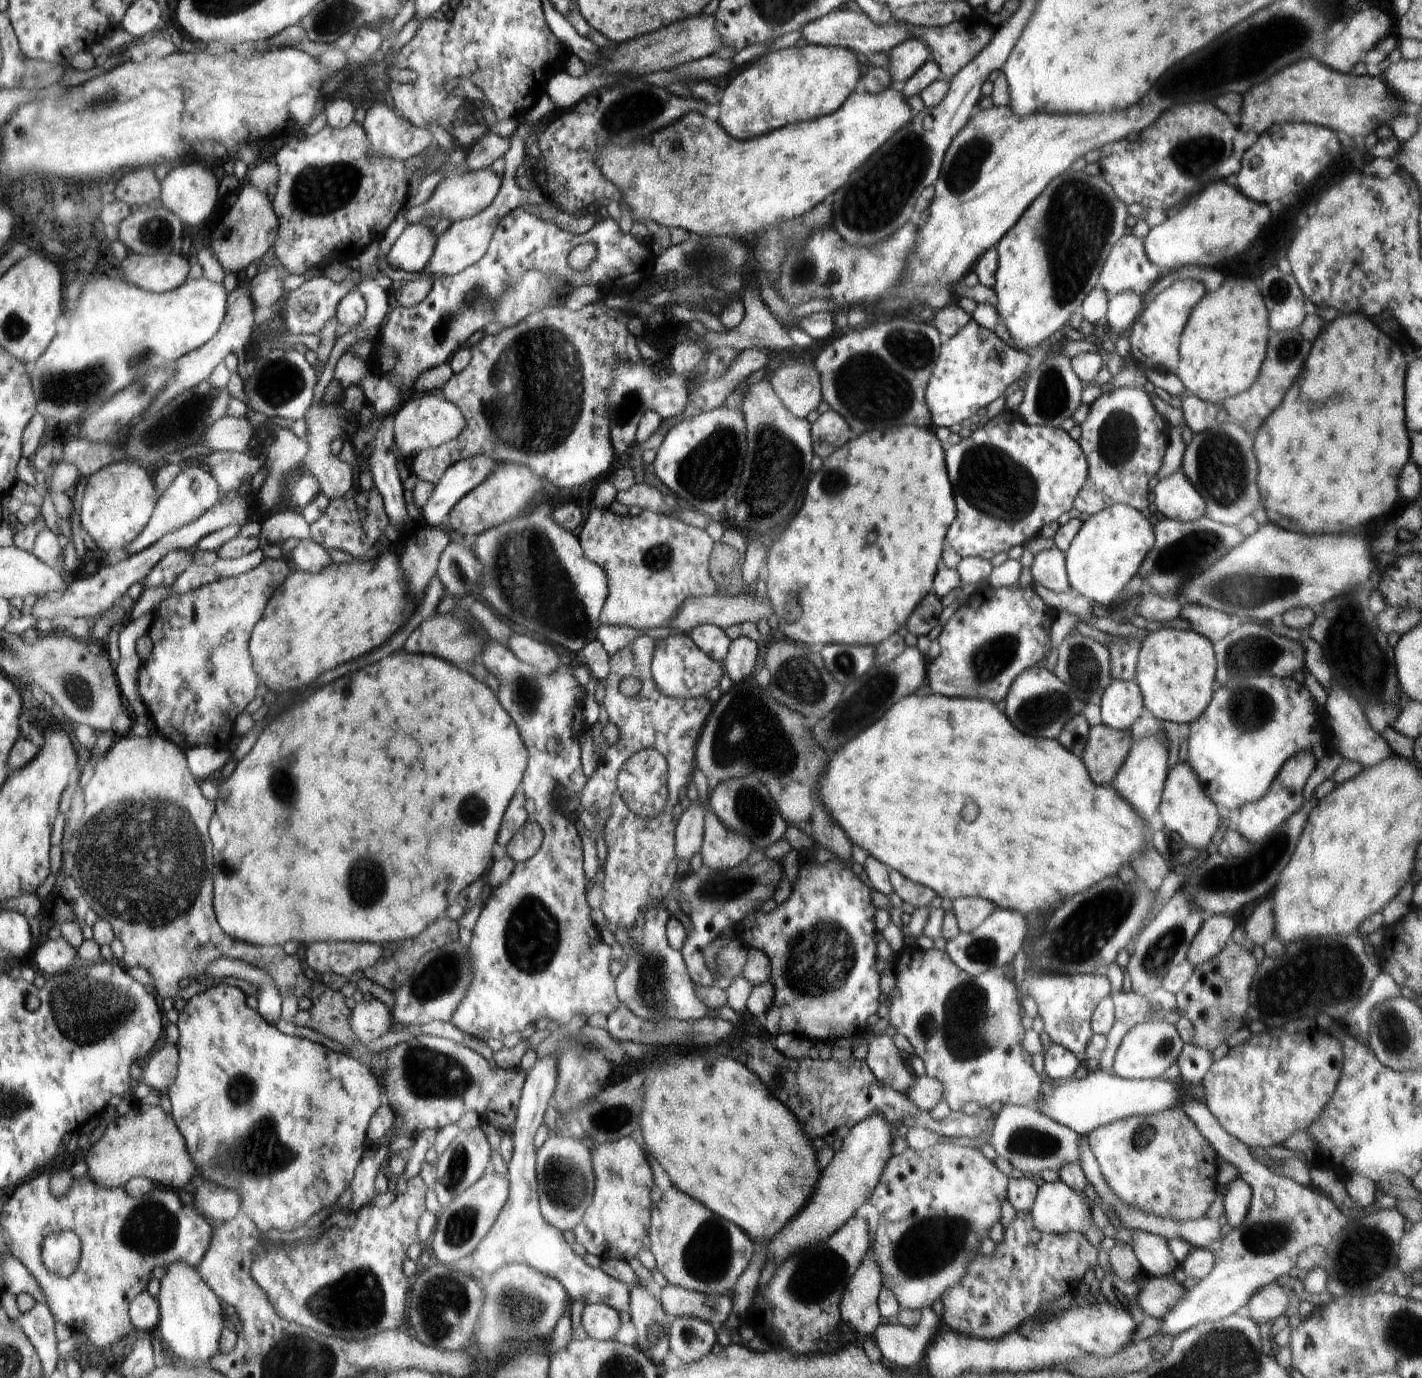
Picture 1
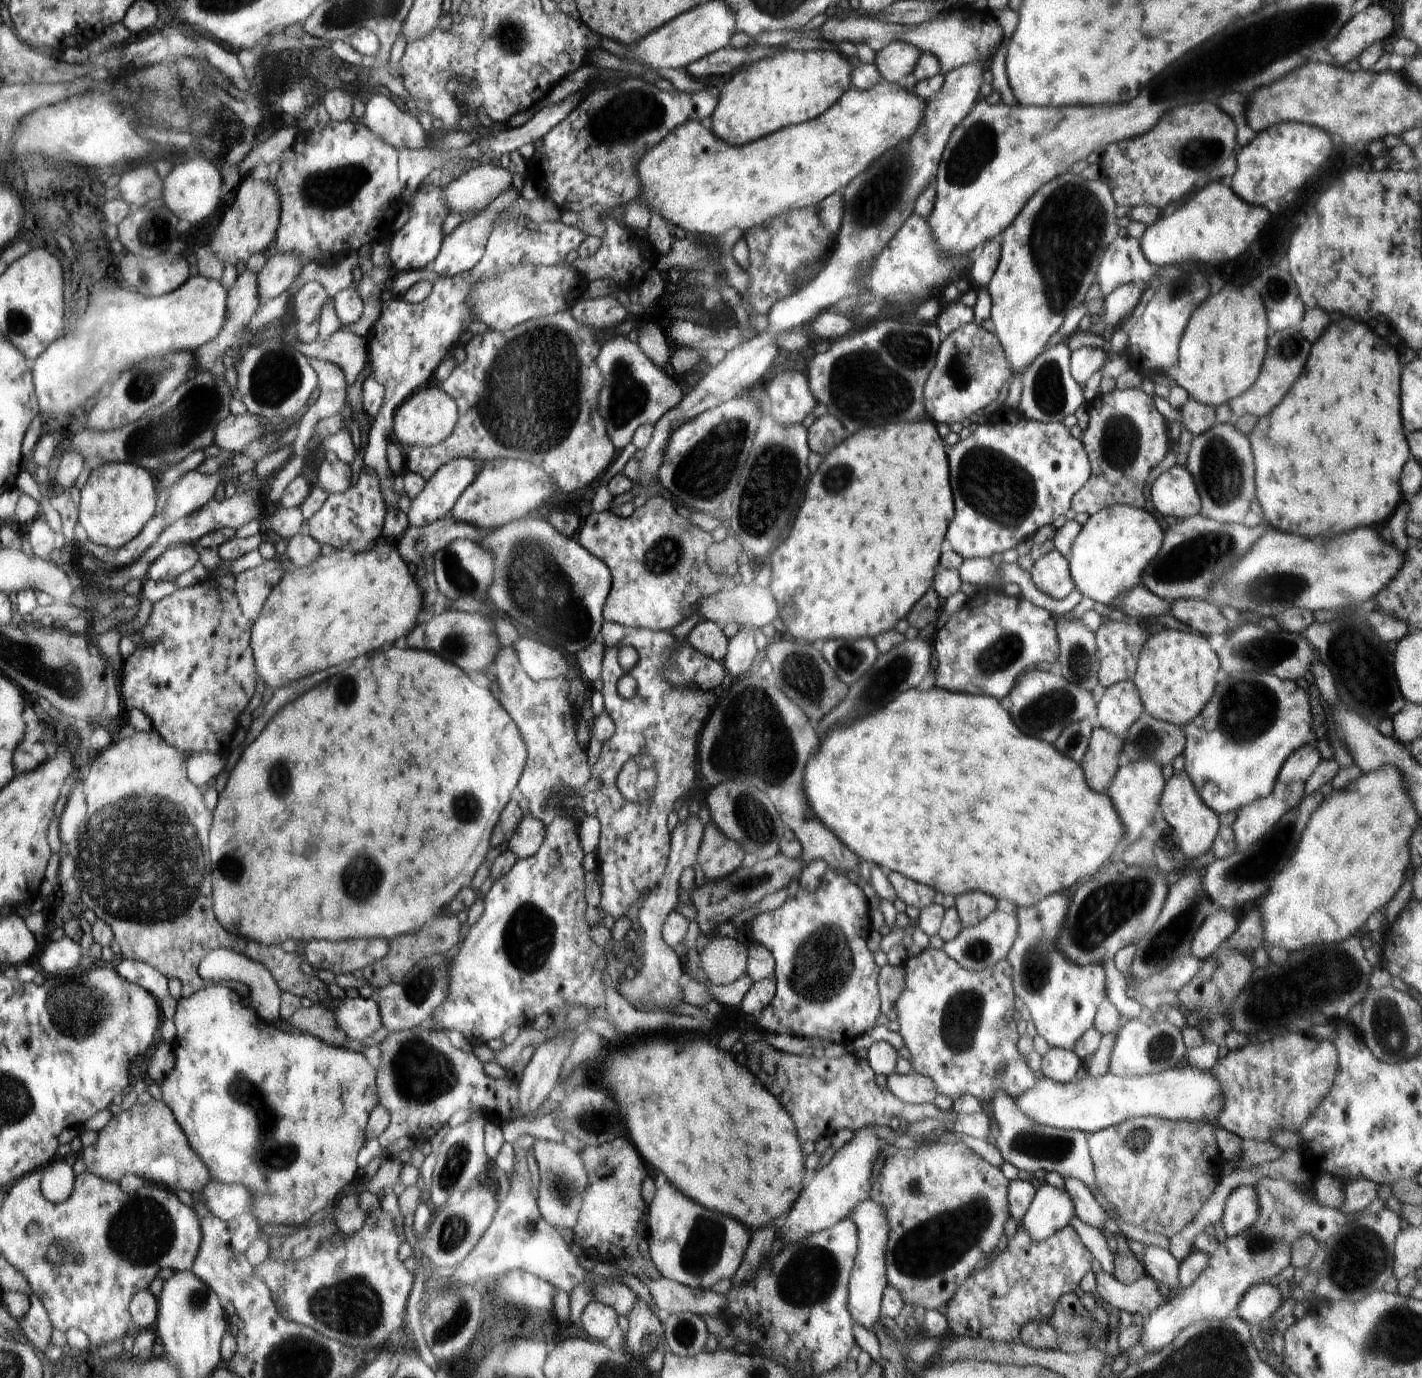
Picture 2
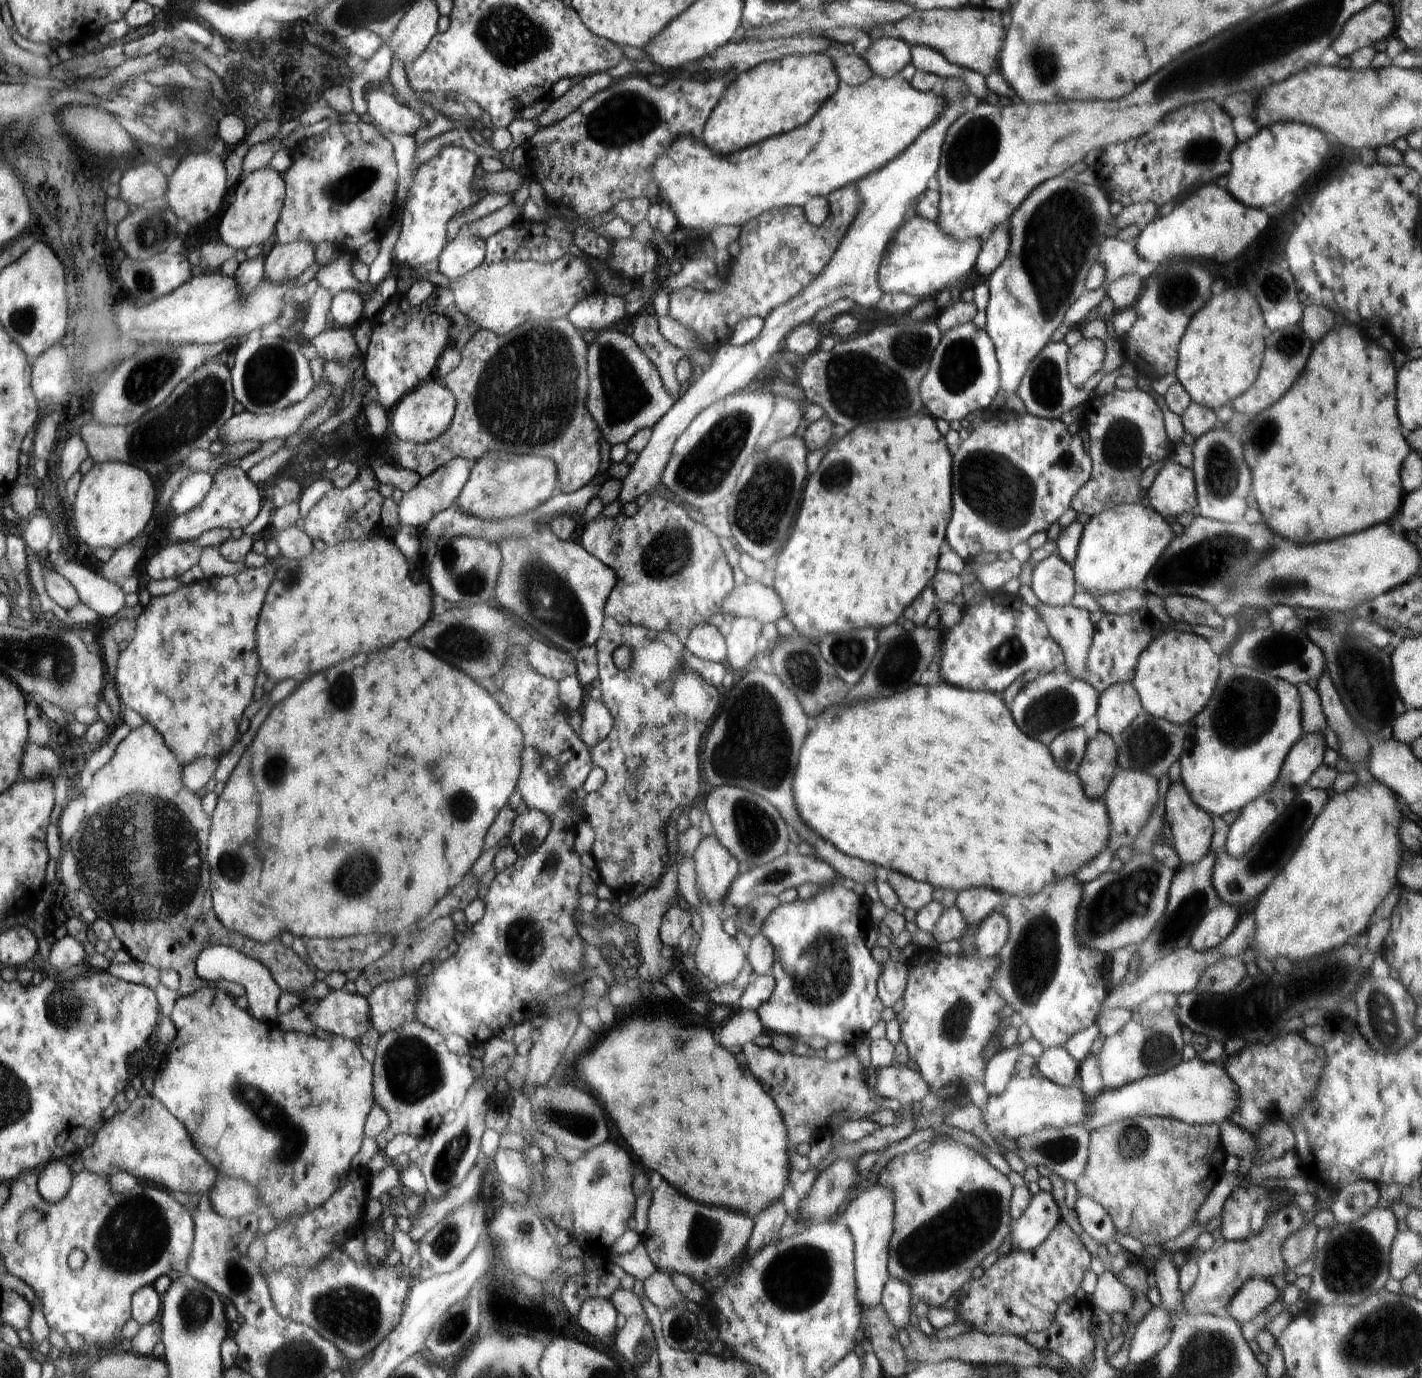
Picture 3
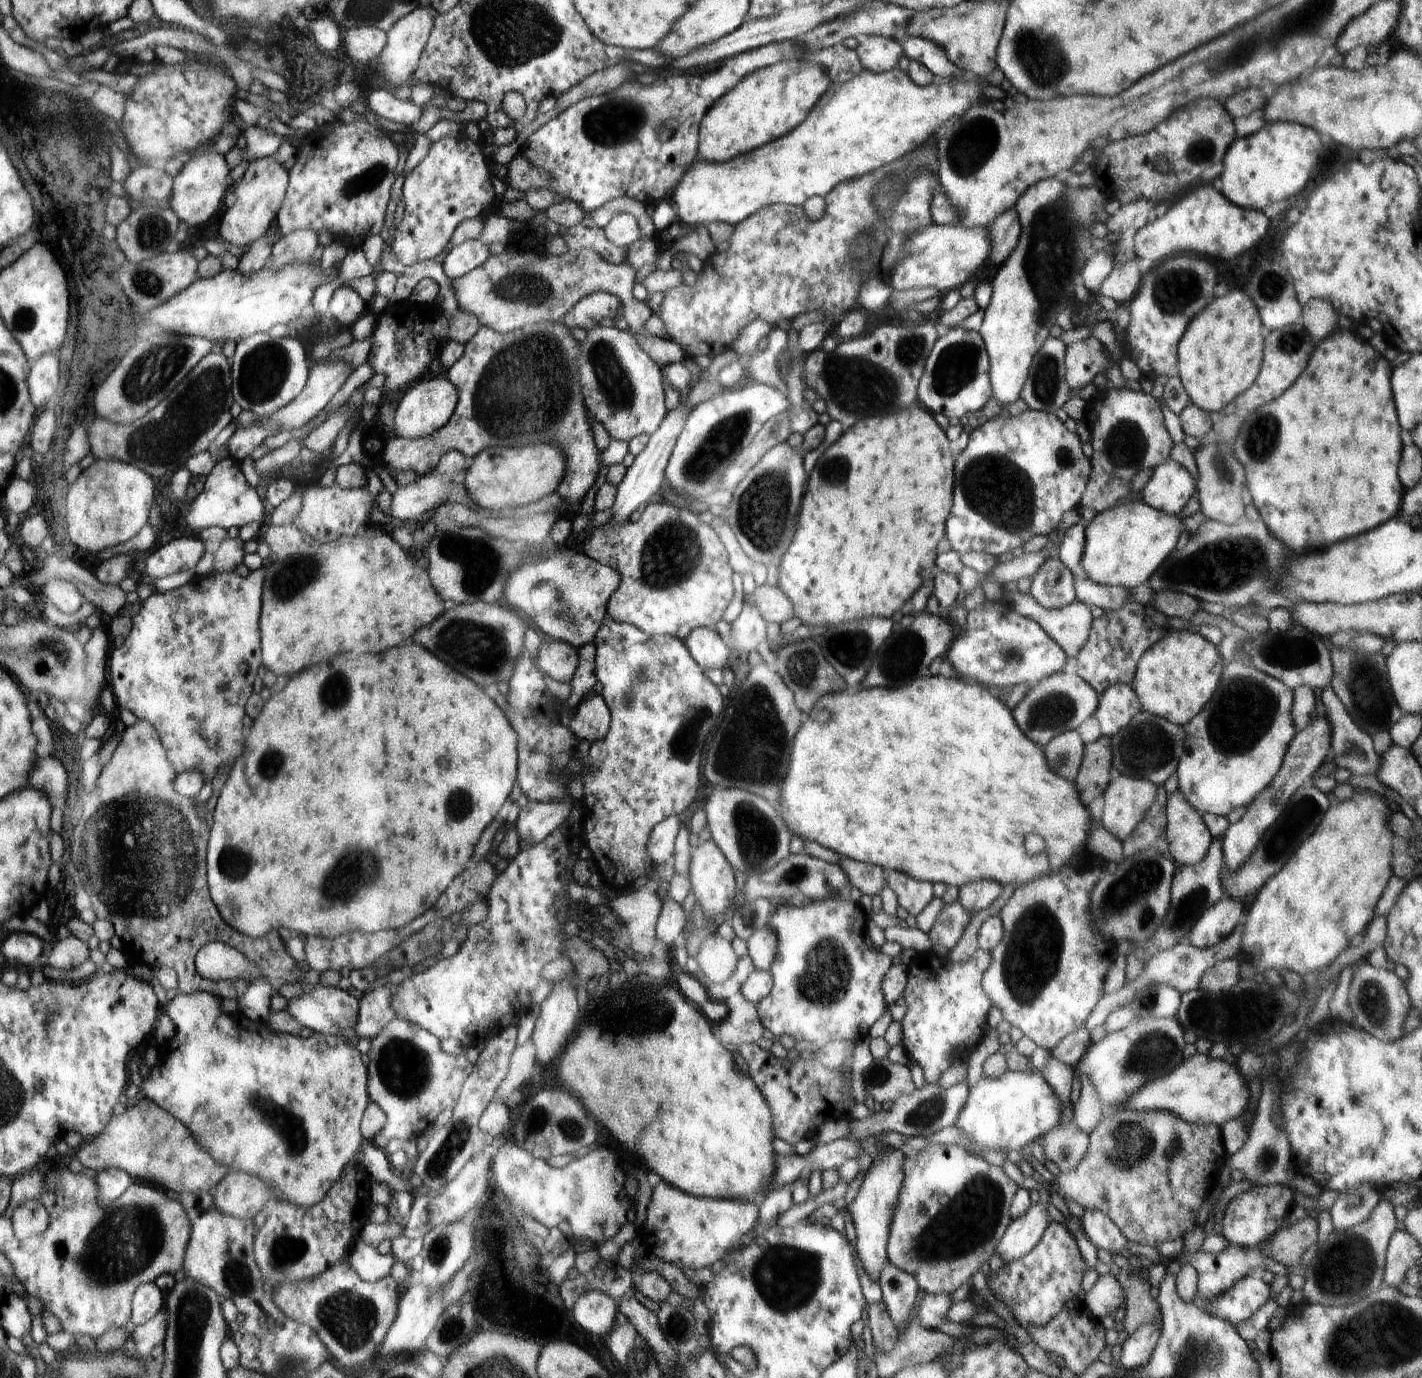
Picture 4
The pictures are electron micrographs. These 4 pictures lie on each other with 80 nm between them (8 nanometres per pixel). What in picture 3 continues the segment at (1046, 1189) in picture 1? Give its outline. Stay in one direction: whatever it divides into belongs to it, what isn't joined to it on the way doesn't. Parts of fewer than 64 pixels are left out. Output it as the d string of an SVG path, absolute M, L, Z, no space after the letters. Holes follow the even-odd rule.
M1040 1191L1018 1220L1011 1224L1012 1246L1018 1250L1034 1250L1046 1240L1052 1228L1061 1222L1060 1208L1050 1192Z

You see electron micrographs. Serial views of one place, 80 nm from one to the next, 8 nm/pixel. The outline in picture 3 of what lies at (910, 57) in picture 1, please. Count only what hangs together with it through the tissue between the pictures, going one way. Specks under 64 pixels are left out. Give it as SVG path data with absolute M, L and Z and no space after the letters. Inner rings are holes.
M874 38L872 46L864 54L863 59L868 64L873 75L890 78L901 72L910 58L910 45L898 38Z

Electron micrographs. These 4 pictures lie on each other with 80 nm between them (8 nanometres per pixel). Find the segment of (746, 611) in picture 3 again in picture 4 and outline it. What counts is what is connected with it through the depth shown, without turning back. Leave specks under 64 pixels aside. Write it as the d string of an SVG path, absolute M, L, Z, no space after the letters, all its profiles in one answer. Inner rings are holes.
M757 586L756 590L748 596L744 595L744 602L756 604L760 614L764 616L766 623L781 625L794 617L794 608L790 598L780 590L772 586Z

